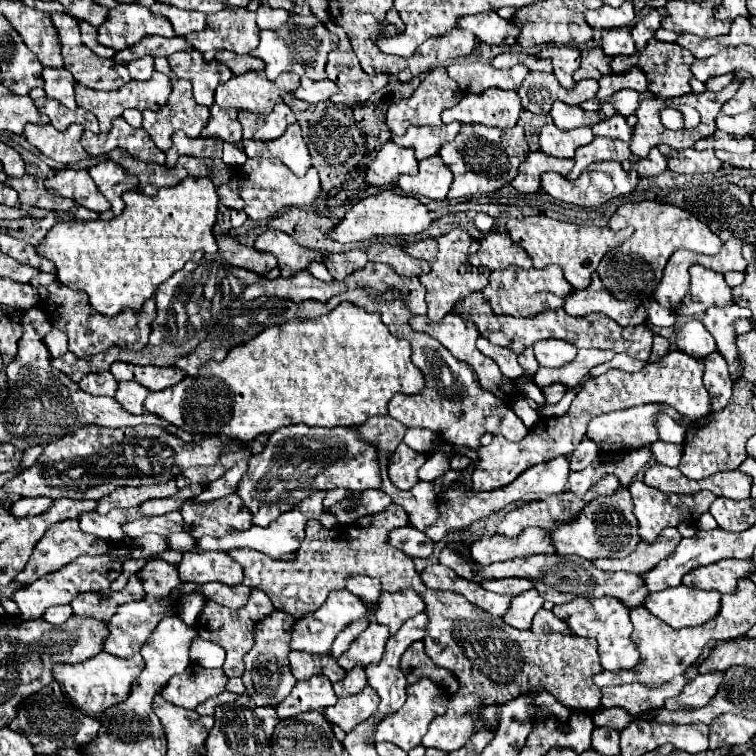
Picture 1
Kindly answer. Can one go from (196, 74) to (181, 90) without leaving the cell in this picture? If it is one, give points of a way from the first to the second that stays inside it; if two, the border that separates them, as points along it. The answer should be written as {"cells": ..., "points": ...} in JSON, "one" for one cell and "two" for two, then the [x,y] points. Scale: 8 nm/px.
{"cells":"two","points":[[178,78],[187,79],[188,81],[190,81],[190,83],[192,83],[193,96],[194,99],[198,102],[198,105],[203,105],[210,108]]}

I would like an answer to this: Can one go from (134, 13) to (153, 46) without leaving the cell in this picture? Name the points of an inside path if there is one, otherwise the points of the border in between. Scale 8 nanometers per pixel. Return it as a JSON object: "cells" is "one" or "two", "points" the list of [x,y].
{"cells":"two","points":[[115,52],[138,44],[138,41],[141,41],[145,36],[159,35],[170,38],[175,37],[175,35]]}

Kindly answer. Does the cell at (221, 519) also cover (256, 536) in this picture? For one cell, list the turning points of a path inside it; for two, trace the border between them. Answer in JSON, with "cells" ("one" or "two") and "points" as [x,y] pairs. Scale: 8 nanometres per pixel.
{"cells":"two","points":[[241,532],[250,529],[250,527],[253,524]]}

